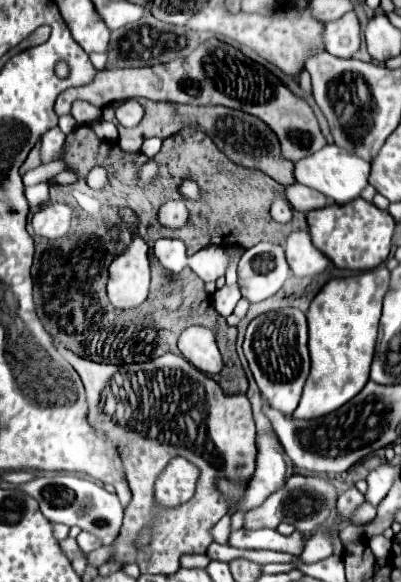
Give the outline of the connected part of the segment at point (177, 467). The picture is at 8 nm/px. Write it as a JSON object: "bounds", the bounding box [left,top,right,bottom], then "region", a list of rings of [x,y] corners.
{"bounds":[155,458,199,506],"region":[[[175,458],[155,482],[155,498],[161,506],[179,506],[193,496],[199,470],[185,458]]]}

